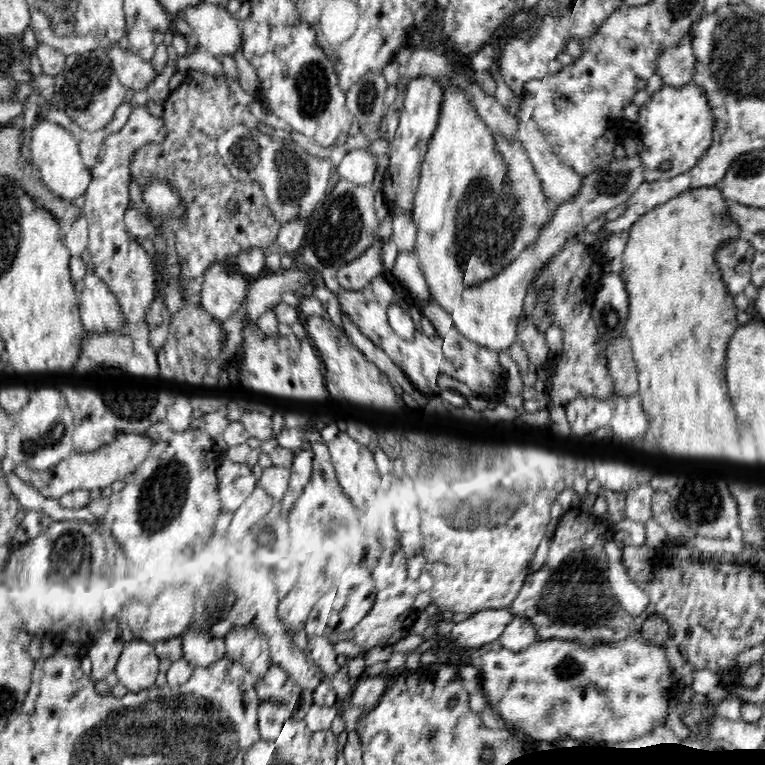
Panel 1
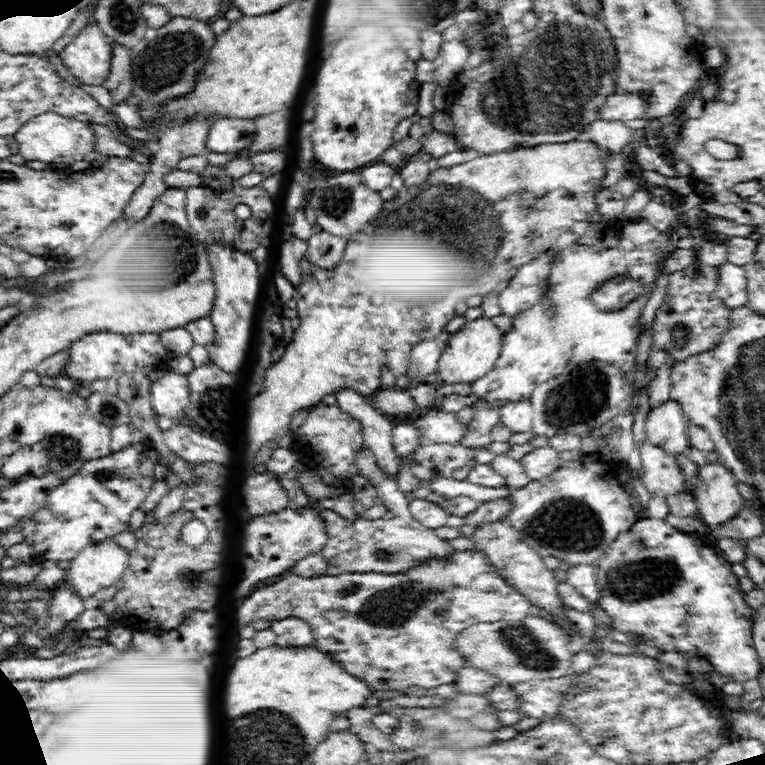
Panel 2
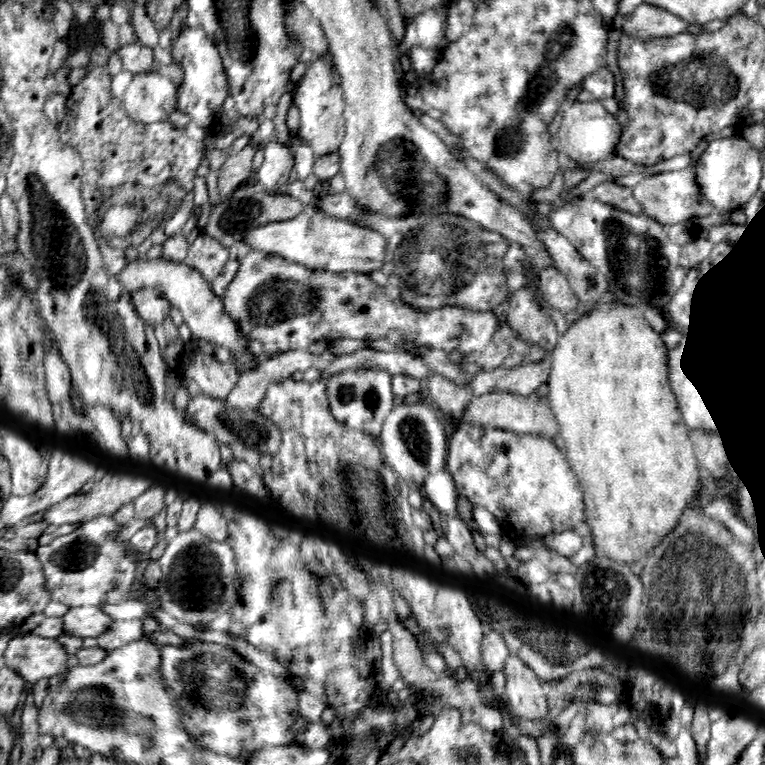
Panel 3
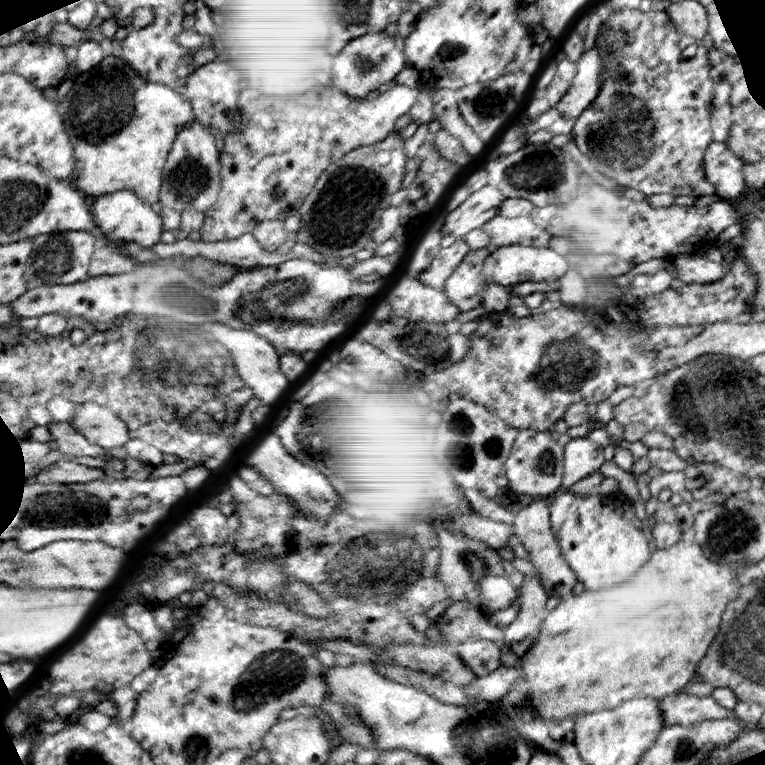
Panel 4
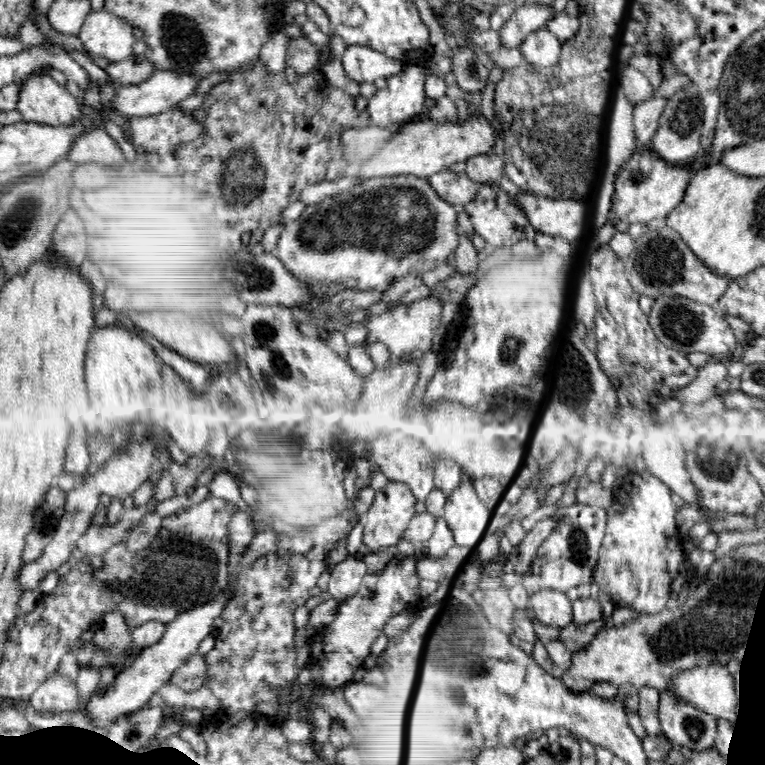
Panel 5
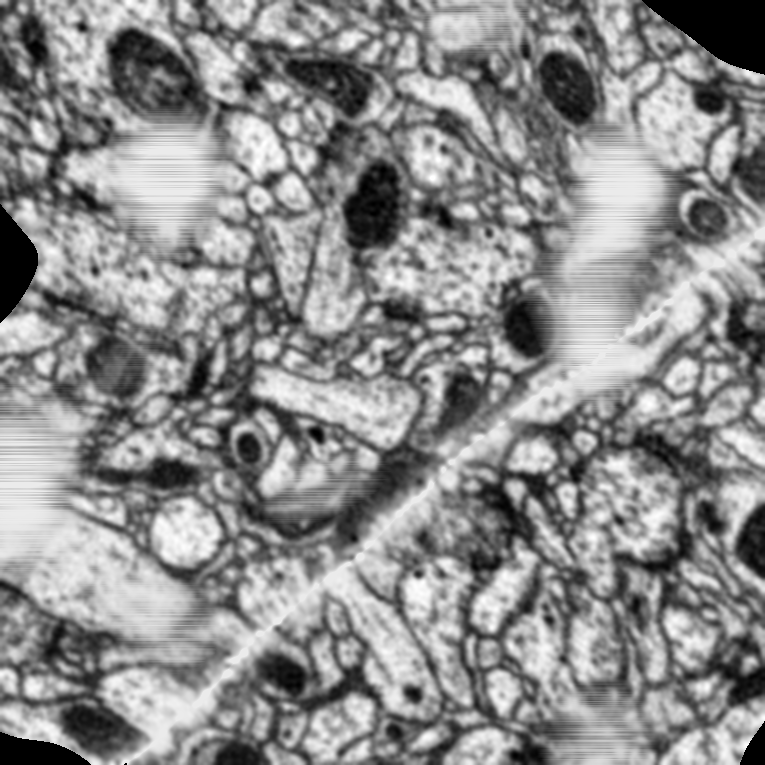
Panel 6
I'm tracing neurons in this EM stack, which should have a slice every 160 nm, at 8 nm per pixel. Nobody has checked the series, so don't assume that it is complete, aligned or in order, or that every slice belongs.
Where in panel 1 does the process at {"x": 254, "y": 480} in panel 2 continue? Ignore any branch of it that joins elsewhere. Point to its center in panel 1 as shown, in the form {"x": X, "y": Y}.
{"x": 224, "y": 289}

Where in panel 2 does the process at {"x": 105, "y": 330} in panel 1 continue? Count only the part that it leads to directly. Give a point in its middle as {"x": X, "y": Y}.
{"x": 292, "y": 631}

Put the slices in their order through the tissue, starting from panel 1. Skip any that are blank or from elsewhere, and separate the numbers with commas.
1, 2, 3, 4, 5, 6

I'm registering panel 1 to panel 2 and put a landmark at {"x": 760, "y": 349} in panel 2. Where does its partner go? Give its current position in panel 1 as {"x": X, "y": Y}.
{"x": 224, "y": 748}

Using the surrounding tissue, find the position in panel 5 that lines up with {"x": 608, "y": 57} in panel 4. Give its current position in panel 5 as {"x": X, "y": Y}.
{"x": 511, "y": 667}

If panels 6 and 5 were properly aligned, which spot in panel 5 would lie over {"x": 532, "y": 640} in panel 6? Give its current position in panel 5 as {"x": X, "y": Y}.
{"x": 189, "y": 34}

